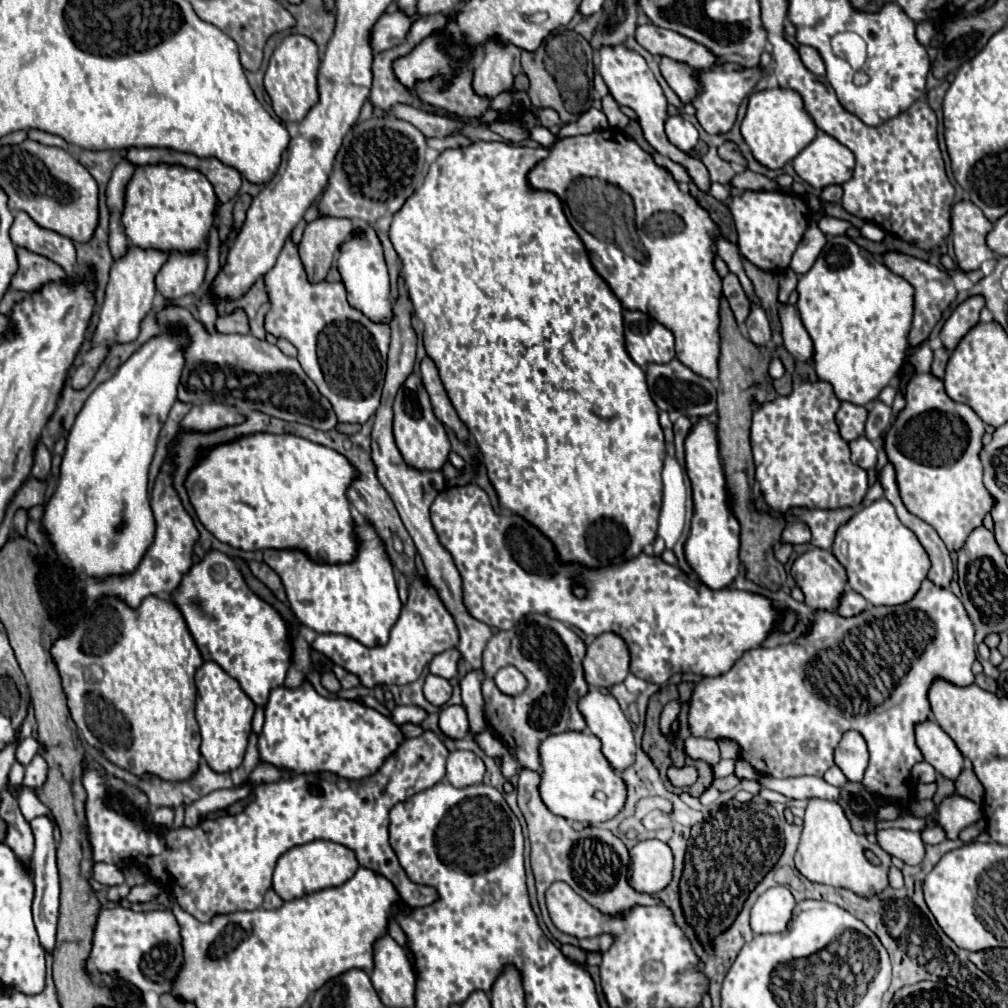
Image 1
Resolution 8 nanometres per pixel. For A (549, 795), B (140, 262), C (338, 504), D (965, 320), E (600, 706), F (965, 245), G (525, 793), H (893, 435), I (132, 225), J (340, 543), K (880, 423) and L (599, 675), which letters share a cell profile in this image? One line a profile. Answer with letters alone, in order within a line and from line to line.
A
B
C J
D
E
F
G
H
I
K
L

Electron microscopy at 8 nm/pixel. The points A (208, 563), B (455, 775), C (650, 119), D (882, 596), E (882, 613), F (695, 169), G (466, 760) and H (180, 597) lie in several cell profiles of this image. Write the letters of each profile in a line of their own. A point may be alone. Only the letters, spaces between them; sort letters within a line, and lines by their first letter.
A H
B G
C F
D
E

